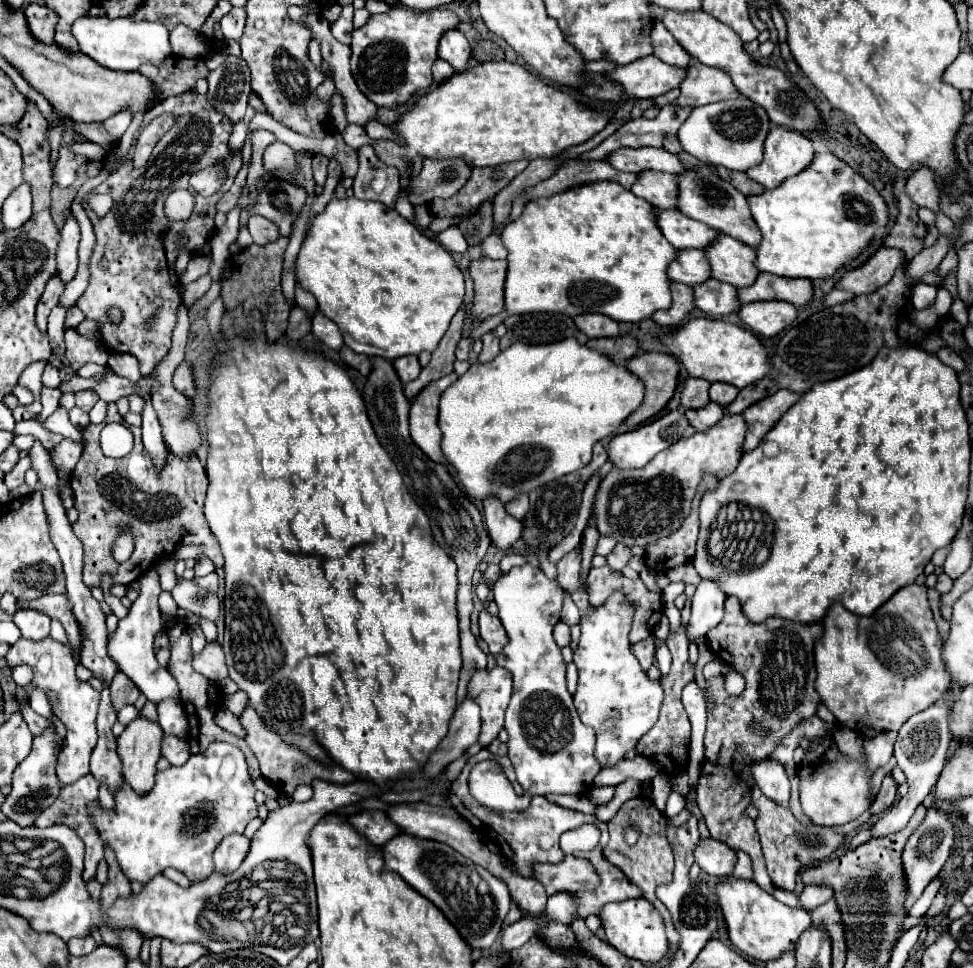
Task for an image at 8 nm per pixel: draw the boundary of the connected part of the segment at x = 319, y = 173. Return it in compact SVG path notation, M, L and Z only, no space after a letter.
M313 154L313 174L315 174L315 182L323 186L327 178L327 156Z

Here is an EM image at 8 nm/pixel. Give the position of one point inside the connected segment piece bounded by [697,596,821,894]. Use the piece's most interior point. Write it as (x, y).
(776, 657)

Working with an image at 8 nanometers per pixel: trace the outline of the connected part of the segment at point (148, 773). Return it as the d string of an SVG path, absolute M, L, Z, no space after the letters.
M145 716L131 720L117 738L117 752L123 762L123 778L137 792L147 792L153 786L155 764L161 756L161 726Z

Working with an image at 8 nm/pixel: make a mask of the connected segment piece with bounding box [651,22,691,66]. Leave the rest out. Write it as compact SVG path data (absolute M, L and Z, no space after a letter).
M655 22L651 30L651 44L653 44L653 54L673 66L689 66L691 56L677 44L677 40L667 32L667 28L661 22Z

